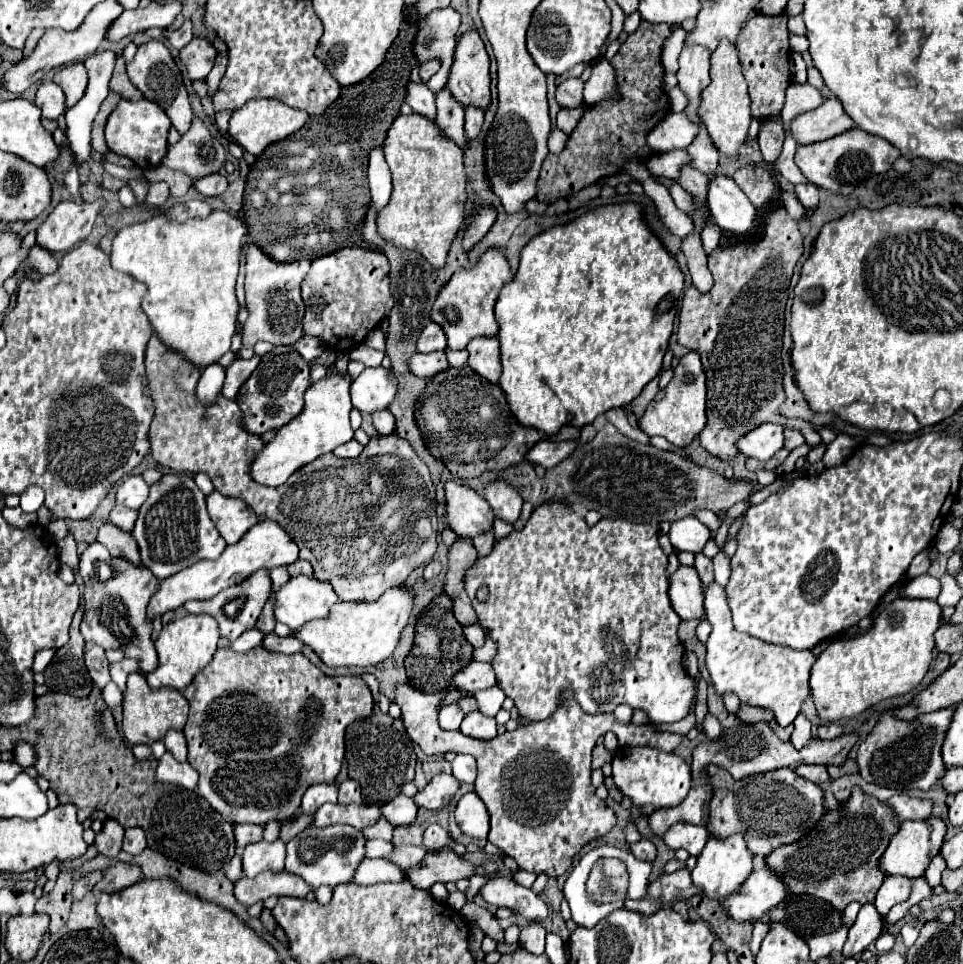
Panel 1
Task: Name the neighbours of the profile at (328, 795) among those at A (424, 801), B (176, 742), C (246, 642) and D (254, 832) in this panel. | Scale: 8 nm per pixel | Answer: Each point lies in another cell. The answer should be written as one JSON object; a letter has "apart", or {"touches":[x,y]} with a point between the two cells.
{"A":"apart","B":"apart","C":"apart","D":"apart"}

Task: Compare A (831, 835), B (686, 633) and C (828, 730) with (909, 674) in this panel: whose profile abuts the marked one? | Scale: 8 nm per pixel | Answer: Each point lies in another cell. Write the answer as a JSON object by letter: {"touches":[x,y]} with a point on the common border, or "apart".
{"A":"apart","B":"apart","C":{"touches":[831,721]}}

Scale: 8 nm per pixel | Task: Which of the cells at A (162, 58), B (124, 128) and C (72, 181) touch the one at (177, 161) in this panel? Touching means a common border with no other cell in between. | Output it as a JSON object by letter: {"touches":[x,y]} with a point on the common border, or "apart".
{"A":{"touches":[190,125]},"B":{"touches":[165,153]},"C":"apart"}

